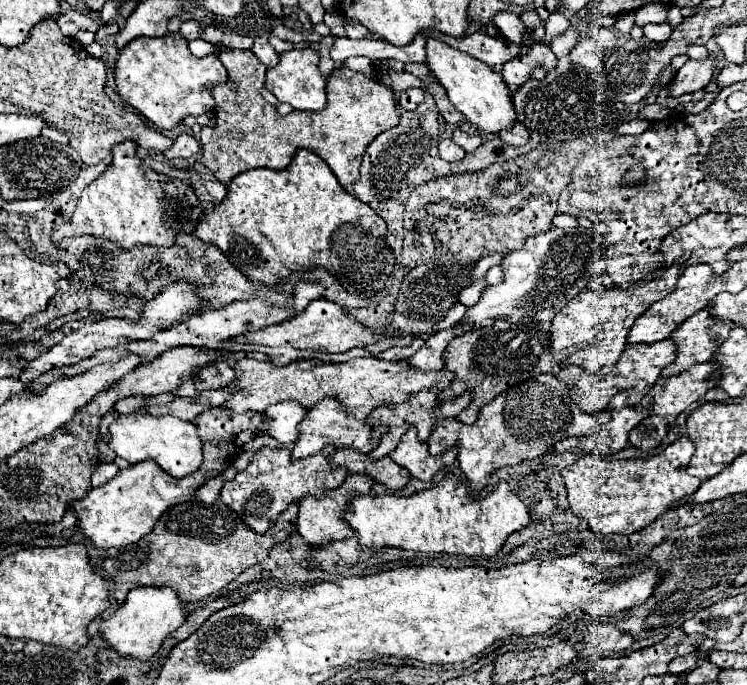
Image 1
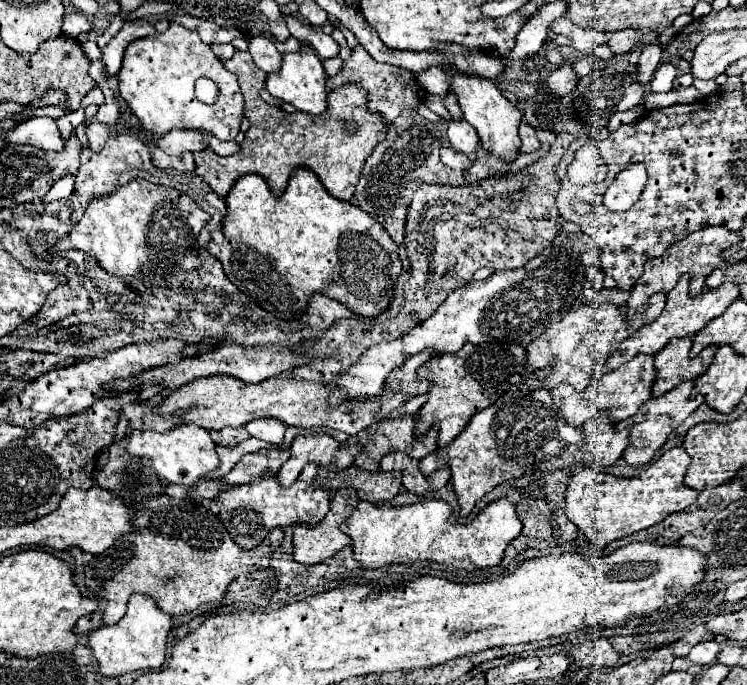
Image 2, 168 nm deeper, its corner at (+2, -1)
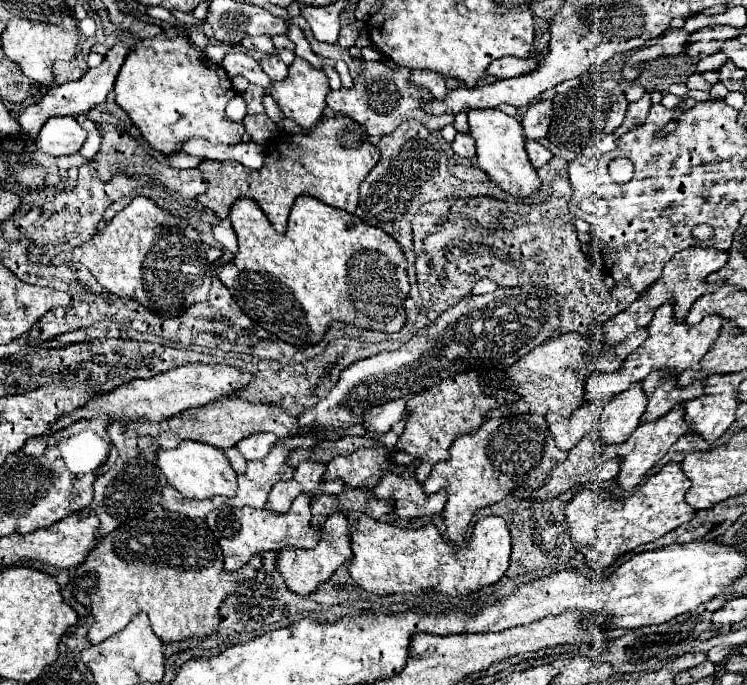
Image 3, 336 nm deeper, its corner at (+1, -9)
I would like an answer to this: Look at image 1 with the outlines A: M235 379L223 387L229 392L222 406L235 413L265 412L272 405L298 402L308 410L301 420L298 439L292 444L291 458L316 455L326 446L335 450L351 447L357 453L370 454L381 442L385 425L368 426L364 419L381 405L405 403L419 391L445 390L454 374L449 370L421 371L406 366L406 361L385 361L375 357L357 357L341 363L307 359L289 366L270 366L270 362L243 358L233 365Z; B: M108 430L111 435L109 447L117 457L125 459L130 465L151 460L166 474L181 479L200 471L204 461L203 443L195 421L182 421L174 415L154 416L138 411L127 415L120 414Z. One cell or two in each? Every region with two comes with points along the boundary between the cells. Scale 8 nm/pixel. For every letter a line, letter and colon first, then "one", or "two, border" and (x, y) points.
A: two, border (308, 410), (323, 398), (331, 397), (346, 414), (362, 421)
B: one

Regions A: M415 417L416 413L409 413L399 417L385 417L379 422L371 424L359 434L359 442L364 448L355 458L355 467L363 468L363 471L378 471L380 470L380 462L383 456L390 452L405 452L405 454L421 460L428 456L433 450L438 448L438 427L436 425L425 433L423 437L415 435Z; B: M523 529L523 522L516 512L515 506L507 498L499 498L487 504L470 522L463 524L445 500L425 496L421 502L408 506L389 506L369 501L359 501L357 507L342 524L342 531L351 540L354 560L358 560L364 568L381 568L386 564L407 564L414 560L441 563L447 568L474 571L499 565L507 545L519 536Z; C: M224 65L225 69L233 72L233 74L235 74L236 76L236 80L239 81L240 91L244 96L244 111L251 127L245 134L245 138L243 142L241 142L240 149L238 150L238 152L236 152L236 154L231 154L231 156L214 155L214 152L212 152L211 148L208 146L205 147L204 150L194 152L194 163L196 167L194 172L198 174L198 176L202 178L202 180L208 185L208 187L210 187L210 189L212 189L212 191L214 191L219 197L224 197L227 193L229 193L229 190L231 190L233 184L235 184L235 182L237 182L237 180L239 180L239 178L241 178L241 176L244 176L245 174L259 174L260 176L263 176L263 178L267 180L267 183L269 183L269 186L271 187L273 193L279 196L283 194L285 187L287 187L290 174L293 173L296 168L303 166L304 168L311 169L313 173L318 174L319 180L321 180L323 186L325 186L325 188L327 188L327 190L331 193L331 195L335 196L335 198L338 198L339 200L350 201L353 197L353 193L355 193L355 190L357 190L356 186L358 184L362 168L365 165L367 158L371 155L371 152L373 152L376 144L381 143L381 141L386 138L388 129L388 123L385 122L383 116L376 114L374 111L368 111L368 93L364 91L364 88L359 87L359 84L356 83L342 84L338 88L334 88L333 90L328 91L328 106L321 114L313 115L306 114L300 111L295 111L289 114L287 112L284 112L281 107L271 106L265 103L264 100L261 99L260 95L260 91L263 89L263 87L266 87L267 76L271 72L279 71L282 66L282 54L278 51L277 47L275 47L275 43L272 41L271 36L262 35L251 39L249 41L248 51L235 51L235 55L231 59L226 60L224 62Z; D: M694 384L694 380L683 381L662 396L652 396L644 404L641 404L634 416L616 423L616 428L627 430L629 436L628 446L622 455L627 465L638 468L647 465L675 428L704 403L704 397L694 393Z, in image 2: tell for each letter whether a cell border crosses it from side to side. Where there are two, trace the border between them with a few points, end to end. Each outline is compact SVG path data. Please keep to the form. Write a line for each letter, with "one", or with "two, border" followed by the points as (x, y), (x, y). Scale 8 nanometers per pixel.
A: one
B: one
C: two, border (248, 50), (251, 59), (268, 74)
D: one

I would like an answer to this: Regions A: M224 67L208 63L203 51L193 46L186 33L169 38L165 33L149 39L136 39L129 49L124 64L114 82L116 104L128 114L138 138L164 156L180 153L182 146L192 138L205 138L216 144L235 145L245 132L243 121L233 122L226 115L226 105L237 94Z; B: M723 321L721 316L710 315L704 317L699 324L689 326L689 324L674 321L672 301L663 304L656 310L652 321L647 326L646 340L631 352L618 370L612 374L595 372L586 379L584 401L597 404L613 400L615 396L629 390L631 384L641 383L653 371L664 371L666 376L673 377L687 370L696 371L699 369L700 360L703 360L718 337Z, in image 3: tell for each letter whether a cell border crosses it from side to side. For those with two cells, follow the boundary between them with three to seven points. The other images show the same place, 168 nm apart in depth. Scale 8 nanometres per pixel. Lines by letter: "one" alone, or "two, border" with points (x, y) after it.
A: one
B: one

